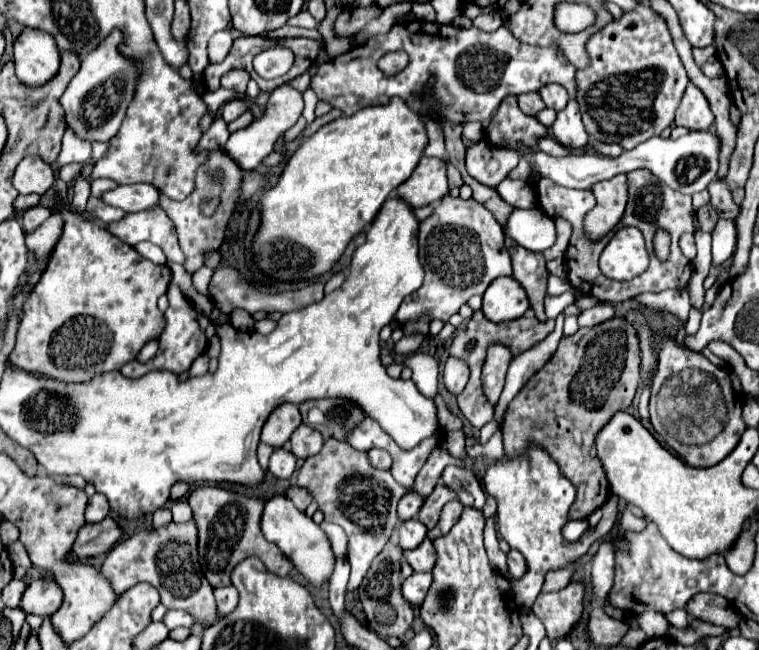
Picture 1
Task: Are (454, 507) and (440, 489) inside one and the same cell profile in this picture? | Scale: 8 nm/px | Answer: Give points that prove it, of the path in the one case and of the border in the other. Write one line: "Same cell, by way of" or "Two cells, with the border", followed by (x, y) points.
Two cells, with the border (435, 528), (439, 523), (440, 515), (443, 511), (443, 508), (451, 500), (456, 499)

